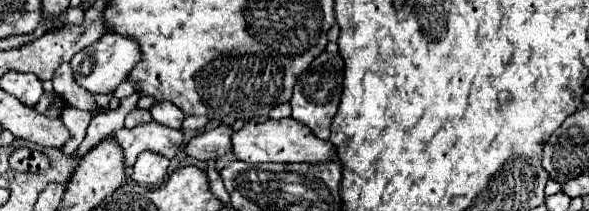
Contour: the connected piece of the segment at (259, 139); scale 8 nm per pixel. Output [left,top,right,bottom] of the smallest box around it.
[231,117,335,163]

